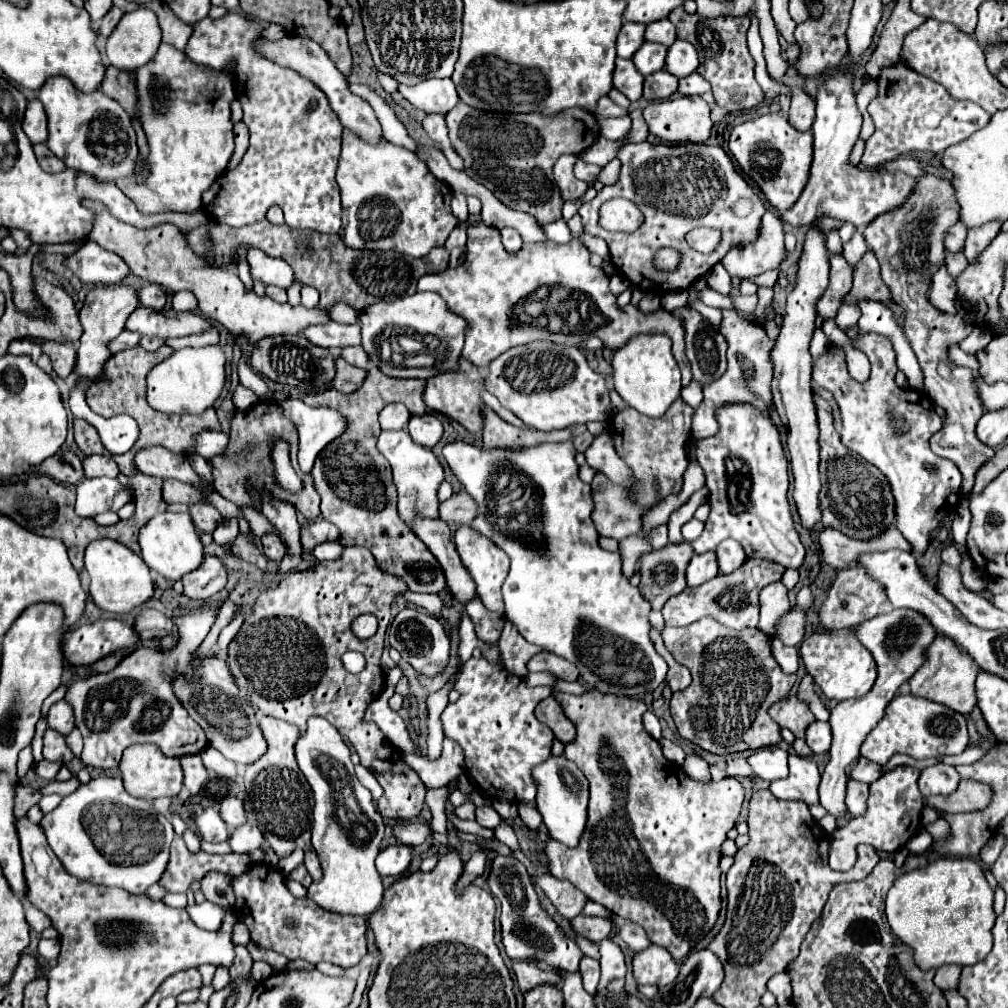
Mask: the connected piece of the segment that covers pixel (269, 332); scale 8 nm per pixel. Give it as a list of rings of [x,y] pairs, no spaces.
[[[89,201],[89,207],[95,209],[95,215],[97,215],[95,227],[89,235],[91,241],[123,257],[131,273],[137,277],[163,285],[173,293],[191,291],[199,301],[201,313],[213,321],[219,321],[223,327],[231,331],[231,335],[245,333],[249,341],[255,343],[263,337],[275,337],[285,333],[293,335],[299,329],[303,329],[303,325],[329,321],[327,313],[319,307],[307,309],[303,305],[297,305],[297,307],[291,307],[289,303],[279,305],[269,297],[257,297],[253,291],[247,293],[233,269],[223,269],[221,265],[209,263],[201,255],[193,253],[183,233],[171,223],[165,223],[153,229],[137,229],[133,225],[123,225],[123,221],[117,221],[115,217],[111,217],[111,213],[107,213],[107,209],[103,209],[103,205],[95,201]]]

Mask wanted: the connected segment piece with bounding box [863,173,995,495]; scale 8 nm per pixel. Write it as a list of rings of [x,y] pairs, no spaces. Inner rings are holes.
[[[925,173],[925,177],[919,179],[915,197],[911,197],[903,209],[895,209],[895,213],[883,213],[883,217],[877,217],[873,225],[863,229],[863,237],[869,251],[875,253],[881,265],[881,279],[889,287],[891,299],[905,311],[903,333],[921,365],[925,377],[925,393],[933,399],[935,405],[945,409],[943,427],[931,437],[931,451],[959,467],[963,475],[961,493],[967,495],[973,487],[977,469],[995,455],[995,451],[983,445],[975,435],[975,425],[983,415],[983,403],[975,385],[977,375],[975,371],[957,367],[947,359],[947,347],[951,343],[961,343],[973,331],[973,323],[967,315],[939,313],[927,299],[927,281],[931,281],[939,265],[945,263],[943,229],[955,225],[957,221],[959,203],[955,199],[953,185]]]

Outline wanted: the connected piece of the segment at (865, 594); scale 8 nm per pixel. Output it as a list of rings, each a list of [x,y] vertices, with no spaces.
[[[847,567],[841,569],[827,593],[827,599],[823,601],[821,609],[819,609],[819,623],[825,629],[845,629],[851,625],[857,625],[861,621],[867,621],[871,617],[875,617],[879,613],[879,607],[887,601],[887,595],[883,593],[883,589],[879,589],[879,585],[875,585],[875,581],[867,581],[867,573],[863,573],[863,569],[857,567]]]

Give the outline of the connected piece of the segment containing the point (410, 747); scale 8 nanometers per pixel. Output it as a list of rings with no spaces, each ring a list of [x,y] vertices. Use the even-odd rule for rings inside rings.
[[[387,687],[365,711],[365,719],[367,721],[373,721],[381,731],[383,735],[399,749],[399,751],[405,751],[405,753],[417,753],[415,749],[415,743],[403,723],[403,719],[393,711],[389,709],[387,705],[387,699],[395,693],[395,687]]]

